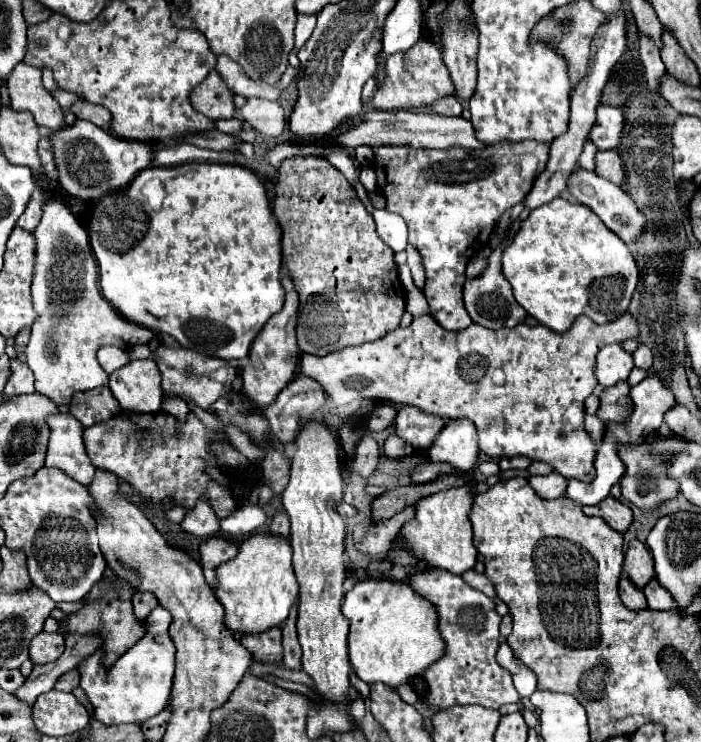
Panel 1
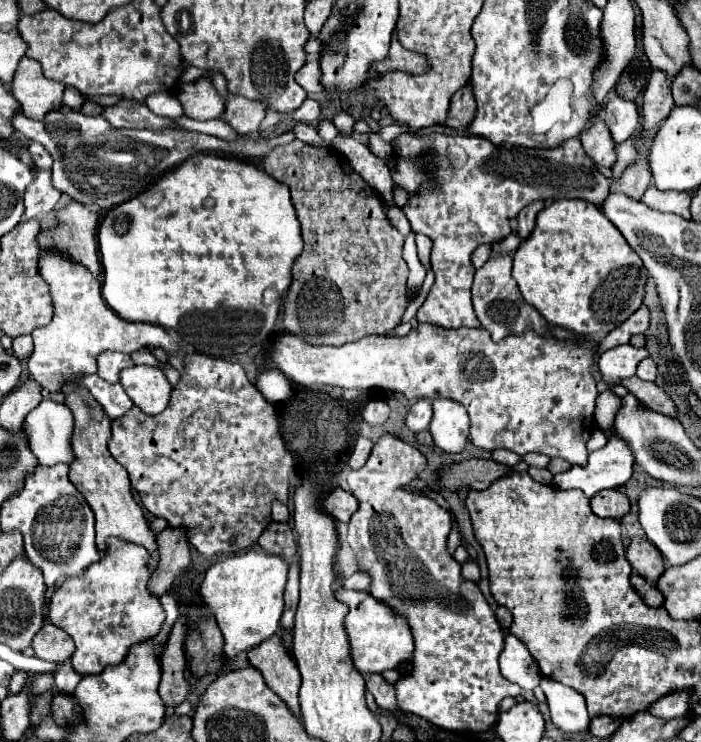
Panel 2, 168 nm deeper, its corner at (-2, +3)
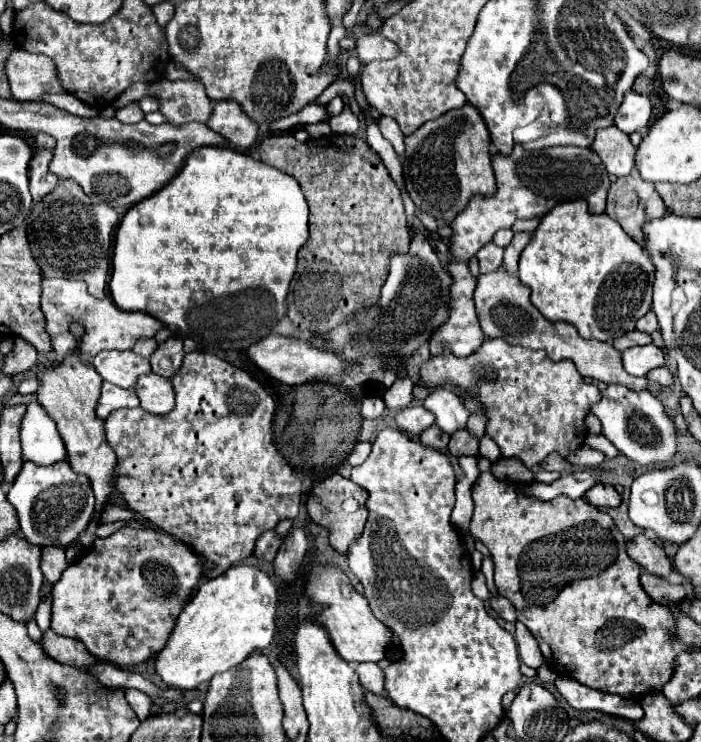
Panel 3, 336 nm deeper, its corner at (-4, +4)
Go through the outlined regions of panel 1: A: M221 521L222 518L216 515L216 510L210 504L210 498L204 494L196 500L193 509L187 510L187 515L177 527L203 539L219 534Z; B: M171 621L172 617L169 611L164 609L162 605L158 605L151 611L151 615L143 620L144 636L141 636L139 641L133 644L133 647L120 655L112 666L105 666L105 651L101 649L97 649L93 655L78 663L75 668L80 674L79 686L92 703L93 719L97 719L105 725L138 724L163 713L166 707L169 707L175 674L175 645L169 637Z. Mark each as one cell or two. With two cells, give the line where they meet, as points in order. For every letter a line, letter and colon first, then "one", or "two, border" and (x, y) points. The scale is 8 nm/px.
A: one
B: one

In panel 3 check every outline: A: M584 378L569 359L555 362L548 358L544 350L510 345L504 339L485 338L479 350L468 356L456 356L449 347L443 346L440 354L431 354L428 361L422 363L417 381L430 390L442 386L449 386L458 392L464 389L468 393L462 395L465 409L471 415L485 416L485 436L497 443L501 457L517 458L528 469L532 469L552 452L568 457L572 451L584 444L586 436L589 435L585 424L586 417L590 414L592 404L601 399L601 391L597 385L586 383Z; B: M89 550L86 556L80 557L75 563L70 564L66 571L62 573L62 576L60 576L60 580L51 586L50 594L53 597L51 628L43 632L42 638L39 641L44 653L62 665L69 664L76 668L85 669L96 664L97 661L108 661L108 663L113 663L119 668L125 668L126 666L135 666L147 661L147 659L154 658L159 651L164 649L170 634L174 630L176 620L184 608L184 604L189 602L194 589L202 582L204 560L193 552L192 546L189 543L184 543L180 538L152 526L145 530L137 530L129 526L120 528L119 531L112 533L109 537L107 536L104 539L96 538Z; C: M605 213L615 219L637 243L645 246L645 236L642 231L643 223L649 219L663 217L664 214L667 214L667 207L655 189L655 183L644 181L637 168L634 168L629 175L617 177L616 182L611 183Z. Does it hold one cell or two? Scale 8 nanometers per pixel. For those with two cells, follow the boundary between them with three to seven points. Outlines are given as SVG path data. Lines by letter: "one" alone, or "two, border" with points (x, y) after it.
A: one
B: two, border (50, 628), (62, 635), (77, 638), (98, 660)
C: one

